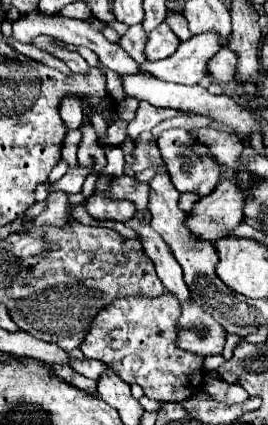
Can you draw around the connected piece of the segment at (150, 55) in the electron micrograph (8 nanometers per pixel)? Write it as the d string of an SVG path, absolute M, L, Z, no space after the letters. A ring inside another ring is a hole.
M160 24L156 30L148 34L146 44L146 58L148 60L162 60L176 52L176 46L180 46L178 36L168 28L168 24Z

